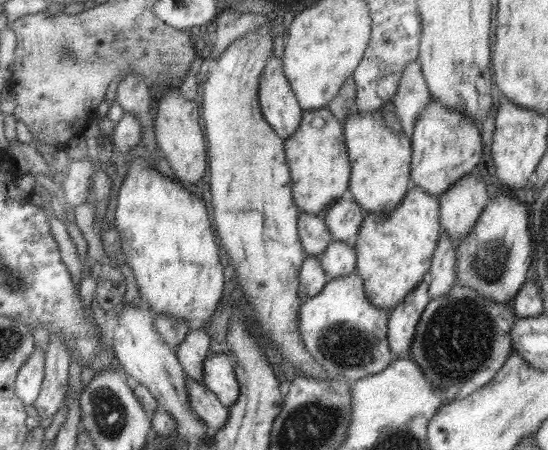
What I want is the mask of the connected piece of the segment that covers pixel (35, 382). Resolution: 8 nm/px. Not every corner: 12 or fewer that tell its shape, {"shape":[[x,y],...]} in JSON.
{"shape":[[39,347],[21,364],[16,394],[31,405],[42,388],[45,354]]}

